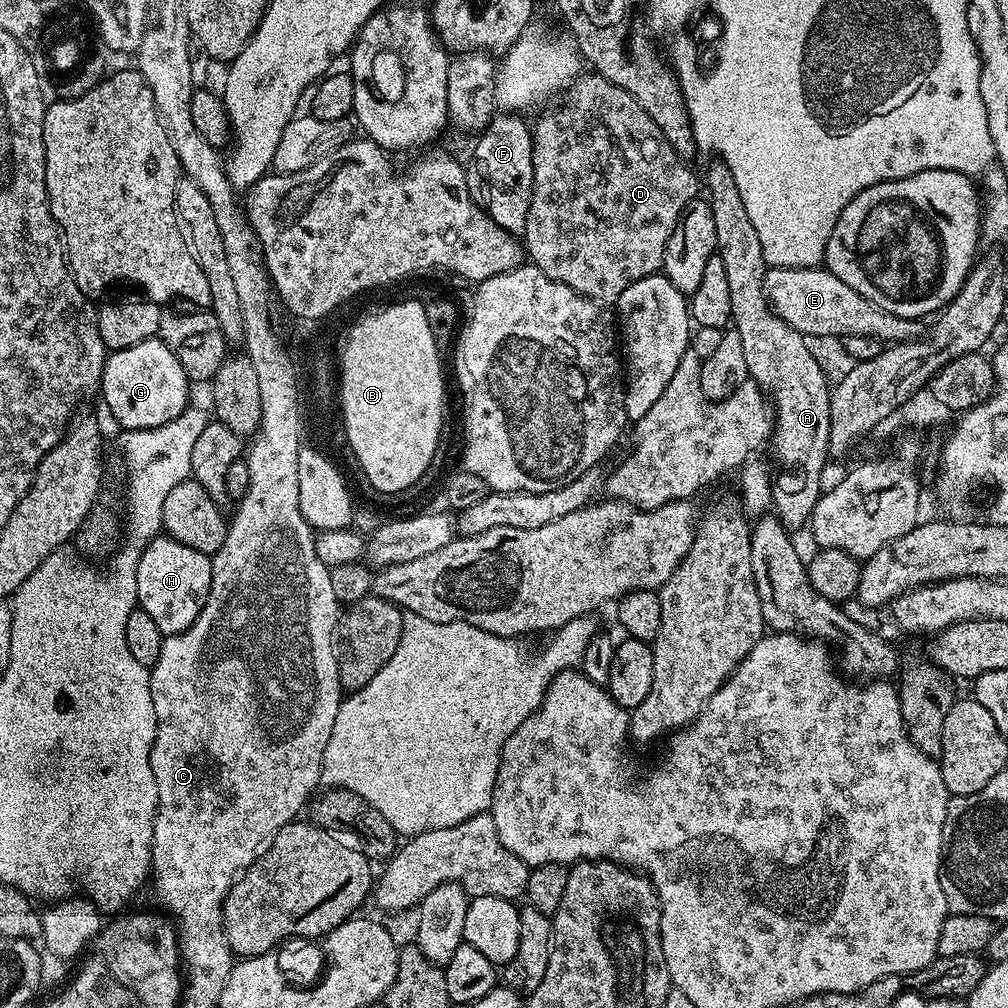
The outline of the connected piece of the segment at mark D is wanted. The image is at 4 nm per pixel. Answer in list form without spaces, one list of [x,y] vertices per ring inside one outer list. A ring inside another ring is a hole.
[[[595,74],[577,75],[571,84],[567,85],[564,101],[553,112],[548,112],[532,128],[532,157],[534,158],[534,186],[532,187],[532,201],[528,211],[528,225],[522,233],[522,243],[527,259],[546,278],[554,282],[562,282],[570,286],[578,294],[588,296],[597,302],[614,302],[634,282],[638,282],[647,276],[657,275],[664,267],[664,255],[666,254],[666,242],[670,234],[674,234],[676,223],[684,215],[684,207],[697,195],[696,180],[692,172],[687,168],[685,161],[670,146],[670,142],[658,130],[654,118],[642,110],[642,106],[622,86],[610,82],[605,76]]]

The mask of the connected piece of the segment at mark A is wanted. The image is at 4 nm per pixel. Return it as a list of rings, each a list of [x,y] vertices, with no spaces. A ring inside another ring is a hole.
[[[723,162],[708,172],[707,199],[714,214],[714,234],[718,255],[726,265],[726,278],[730,285],[730,306],[732,307],[731,323],[734,330],[742,338],[742,350],[746,353],[746,366],[749,377],[764,389],[769,401],[774,405],[774,427],[770,437],[772,456],[776,459],[776,468],[780,473],[771,481],[772,504],[775,515],[780,517],[785,528],[793,530],[807,525],[812,519],[812,512],[822,495],[820,475],[824,472],[824,463],[830,460],[828,439],[830,438],[830,383],[824,377],[820,364],[814,353],[808,349],[809,341],[800,335],[780,317],[764,295],[764,273],[766,265],[762,254],[762,242],[758,242],[758,233],[750,222],[750,214],[746,214],[746,206],[742,206],[742,194],[738,194],[738,186],[734,186],[734,174]]]

